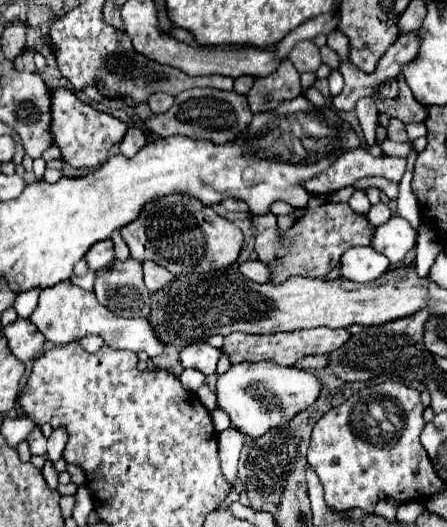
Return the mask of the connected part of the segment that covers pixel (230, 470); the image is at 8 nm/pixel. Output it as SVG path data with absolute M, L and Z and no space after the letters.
M229 427L227 431L219 433L217 439L219 439L221 469L223 469L225 477L227 477L233 485L237 485L237 483L239 483L239 479L237 479L237 461L239 461L243 443L245 443L245 435L241 435L237 429Z

